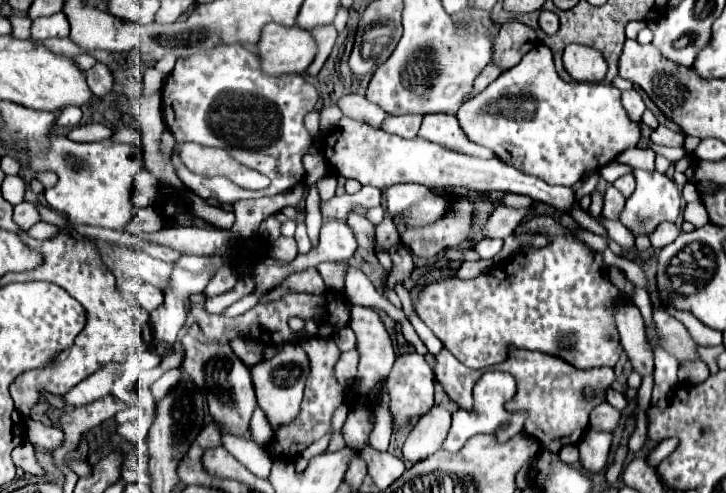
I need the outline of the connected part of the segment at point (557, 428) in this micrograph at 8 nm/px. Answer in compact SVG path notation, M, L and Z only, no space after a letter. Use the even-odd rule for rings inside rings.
M516 350L510 352L508 360L500 364L500 370L506 370L514 376L518 392L506 402L508 412L528 412L528 420L524 424L524 432L534 436L542 448L558 452L566 444L578 444L588 428L588 414L596 408L596 404L606 402L606 390L614 384L614 368L588 368L578 370L566 360L558 356ZM582 388L596 388L596 398L592 402L582 400Z

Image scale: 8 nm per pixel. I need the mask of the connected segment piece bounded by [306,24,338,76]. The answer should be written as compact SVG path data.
M326 24L326 26L318 26L318 28L314 28L312 30L312 34L314 34L314 38L316 38L316 42L318 42L318 54L316 54L316 58L314 58L314 62L308 66L308 74L310 76L316 76L318 72L320 72L320 68L324 66L324 62L326 62L326 58L330 56L330 52L332 52L332 48L334 48L334 44L336 44L336 28L334 28L334 24Z

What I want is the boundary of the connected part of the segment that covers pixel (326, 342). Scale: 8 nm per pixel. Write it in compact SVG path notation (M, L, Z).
M306 336L306 338L300 340L300 346L306 350L306 354L310 358L310 378L305 384L304 400L302 400L300 414L290 424L284 424L282 428L278 428L276 434L274 434L274 440L266 446L268 456L272 456L274 460L290 460L292 462L312 442L322 438L330 430L332 412L336 410L336 406L344 398L344 388L334 378L334 364L340 356L340 350L334 344L334 340L332 338L320 338L320 336Z

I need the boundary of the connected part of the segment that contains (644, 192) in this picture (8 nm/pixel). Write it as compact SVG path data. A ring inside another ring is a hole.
M634 168L636 176L636 190L626 200L624 210L620 212L620 222L634 234L634 236L650 236L662 222L676 222L682 214L682 194L674 180L670 180L666 174L660 172L648 172L642 168Z

